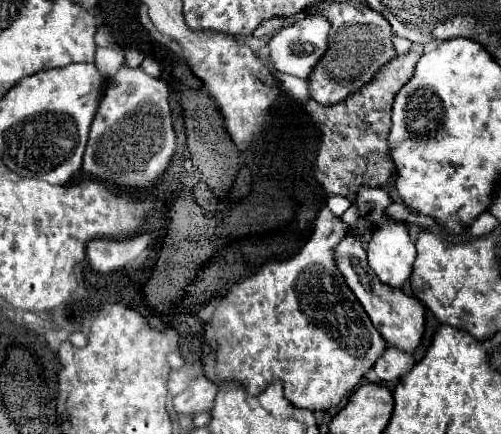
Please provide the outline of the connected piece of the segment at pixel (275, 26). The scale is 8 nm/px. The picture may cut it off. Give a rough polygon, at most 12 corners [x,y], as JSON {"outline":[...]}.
{"outline":[[283,18],[261,22],[255,38],[273,36],[283,28]]}

